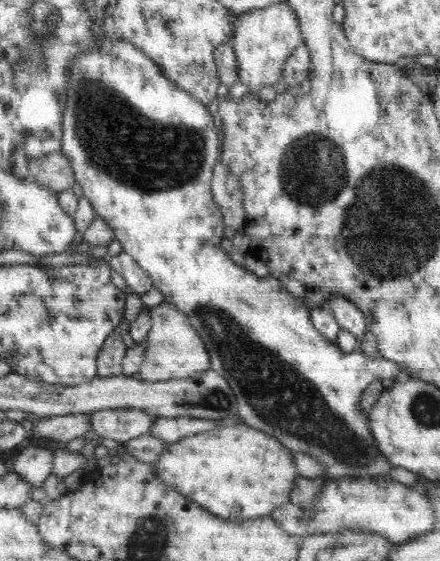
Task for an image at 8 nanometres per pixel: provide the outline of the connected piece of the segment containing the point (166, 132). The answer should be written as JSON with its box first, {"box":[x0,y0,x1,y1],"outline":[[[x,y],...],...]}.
{"box":[61,27,412,480],"outline":[[[97,27],[93,34],[93,44],[90,45],[85,54],[78,56],[70,64],[71,68],[69,69],[66,105],[62,111],[61,152],[71,162],[75,183],[81,184],[83,195],[93,204],[97,216],[105,218],[105,221],[109,222],[109,227],[113,228],[114,239],[121,243],[123,249],[129,252],[133,260],[137,261],[137,264],[149,275],[153,286],[157,287],[163,294],[164,301],[174,305],[189,319],[189,324],[195,328],[195,332],[205,342],[205,348],[209,350],[210,368],[229,382],[233,395],[237,398],[238,414],[242,423],[277,439],[281,445],[289,448],[294,454],[307,453],[307,455],[311,455],[314,460],[325,466],[326,480],[332,478],[363,480],[388,478],[392,464],[385,458],[385,455],[379,452],[377,440],[373,439],[371,428],[369,428],[369,413],[365,414],[359,410],[359,401],[361,401],[361,395],[367,386],[376,379],[383,380],[393,377],[395,381],[407,381],[412,377],[406,375],[400,369],[400,365],[394,361],[383,357],[372,359],[359,351],[358,348],[350,353],[344,353],[337,344],[327,340],[320,331],[317,331],[310,318],[310,309],[305,305],[302,298],[292,296],[285,286],[280,285],[280,281],[275,276],[268,274],[265,278],[258,278],[244,267],[238,267],[229,258],[229,254],[220,248],[226,225],[222,220],[221,210],[213,199],[210,181],[214,165],[220,158],[222,142],[221,137],[217,134],[213,116],[211,116],[207,106],[193,99],[188,91],[179,89],[170,79],[167,79],[159,66],[149,56],[145,56],[145,53],[137,49],[135,45],[128,41],[105,37],[104,34],[103,29]]]}

